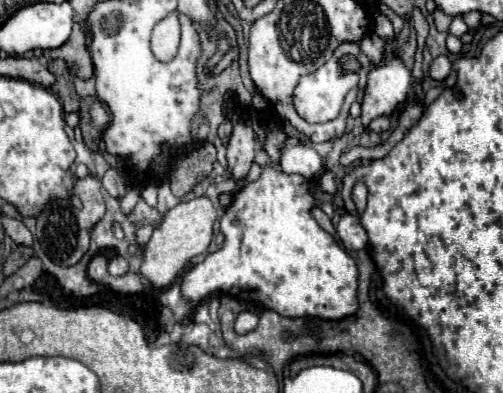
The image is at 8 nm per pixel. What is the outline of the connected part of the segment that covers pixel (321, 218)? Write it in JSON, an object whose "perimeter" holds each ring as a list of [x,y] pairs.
{"perimeter":[[[314,207],[312,209],[312,217],[316,219],[316,223],[324,229],[324,231],[328,231],[328,233],[334,233],[334,227],[332,227],[332,221],[328,219],[328,215],[320,209],[320,207]]]}

